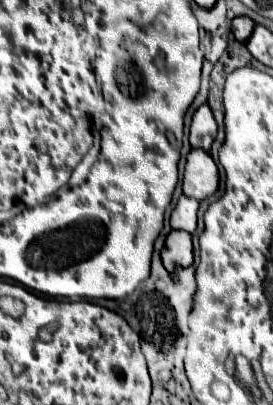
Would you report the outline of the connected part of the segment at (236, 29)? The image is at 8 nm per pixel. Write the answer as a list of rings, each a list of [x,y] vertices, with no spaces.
[[[239,16],[239,18],[231,20],[231,32],[239,42],[245,42],[251,36],[253,26],[255,26],[255,22],[251,18],[245,18],[245,16]]]

